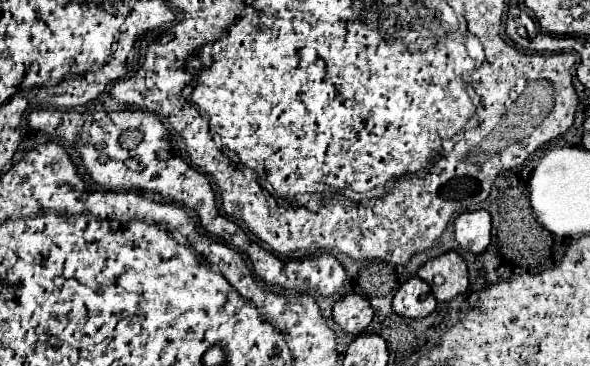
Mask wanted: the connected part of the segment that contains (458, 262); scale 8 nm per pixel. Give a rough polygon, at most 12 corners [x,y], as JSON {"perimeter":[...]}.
{"perimeter":[[453,250],[427,260],[419,276],[439,302],[469,286],[467,264]]}

